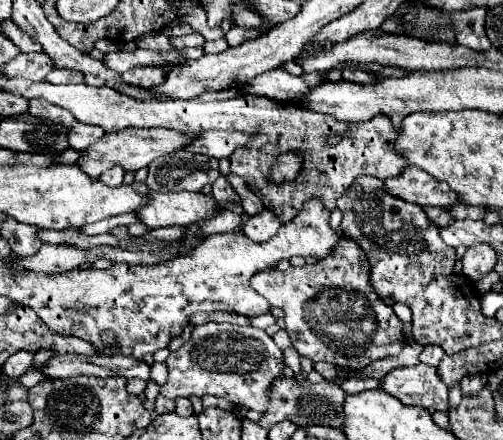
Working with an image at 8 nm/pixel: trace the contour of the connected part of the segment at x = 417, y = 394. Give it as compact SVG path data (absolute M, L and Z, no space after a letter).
M424 363L388 371L384 379L380 379L380 389L394 395L404 405L448 411L448 387L440 381L436 367Z

